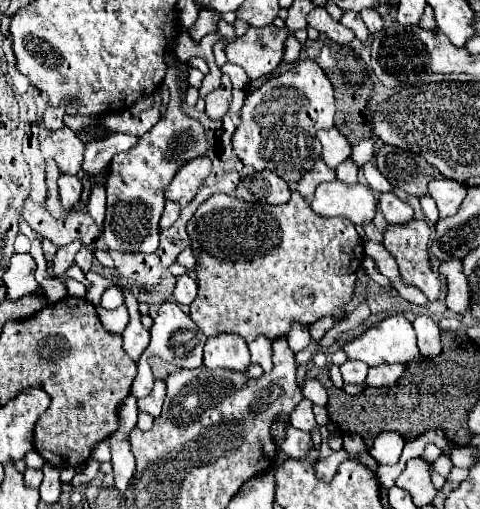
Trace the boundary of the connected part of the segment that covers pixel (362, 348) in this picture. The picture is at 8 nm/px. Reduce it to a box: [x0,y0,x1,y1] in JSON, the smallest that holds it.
[344,315,420,365]

